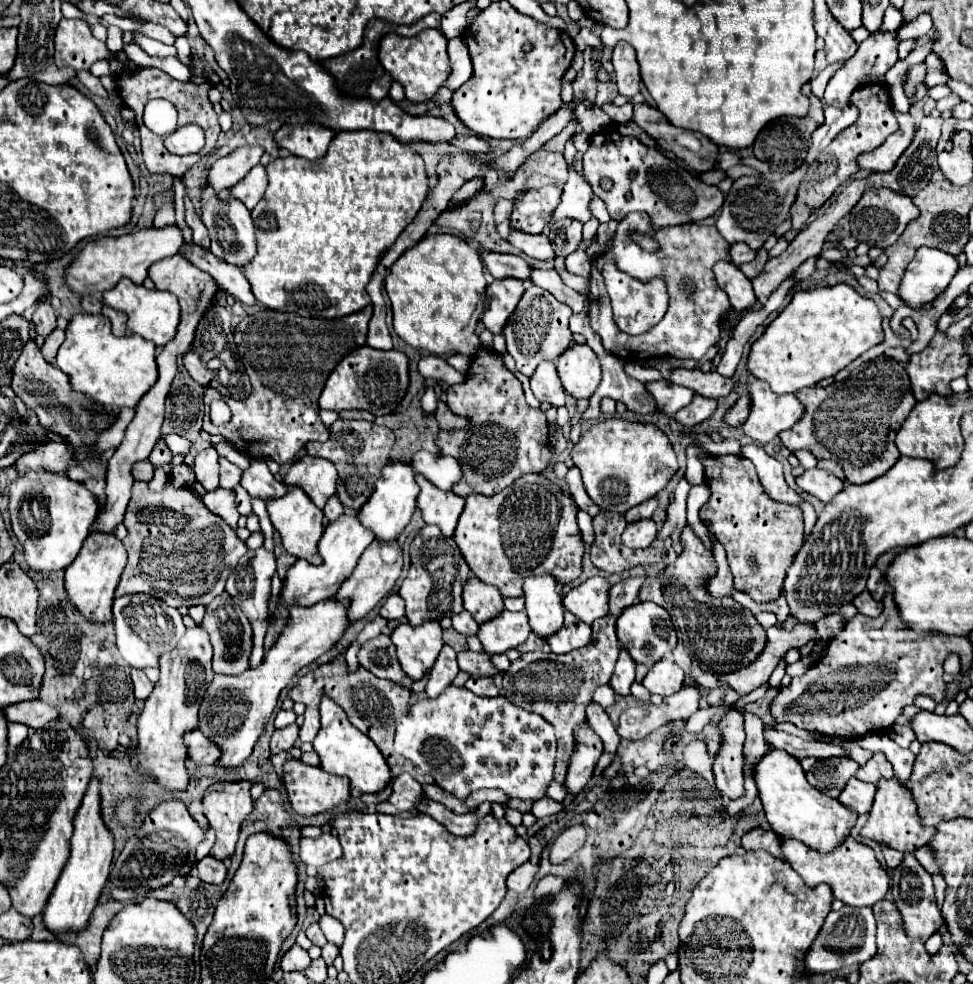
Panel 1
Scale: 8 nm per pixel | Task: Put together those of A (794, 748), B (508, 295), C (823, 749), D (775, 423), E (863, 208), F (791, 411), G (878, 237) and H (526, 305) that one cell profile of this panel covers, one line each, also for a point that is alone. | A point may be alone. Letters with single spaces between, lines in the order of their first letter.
A C
B
D F
E G
H

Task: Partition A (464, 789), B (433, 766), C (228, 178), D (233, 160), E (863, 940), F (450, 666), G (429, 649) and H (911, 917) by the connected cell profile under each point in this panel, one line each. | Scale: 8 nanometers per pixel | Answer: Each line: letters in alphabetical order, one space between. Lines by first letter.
A B
C D
E
F
G
H

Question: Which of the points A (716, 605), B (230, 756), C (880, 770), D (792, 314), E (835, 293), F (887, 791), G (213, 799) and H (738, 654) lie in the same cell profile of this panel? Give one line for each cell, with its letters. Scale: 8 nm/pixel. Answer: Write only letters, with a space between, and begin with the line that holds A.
A H
B
C
D E
F
G

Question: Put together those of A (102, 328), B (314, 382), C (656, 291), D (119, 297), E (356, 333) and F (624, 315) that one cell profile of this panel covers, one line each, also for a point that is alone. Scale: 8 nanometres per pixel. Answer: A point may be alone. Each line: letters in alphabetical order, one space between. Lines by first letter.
A
B E
C F
D

